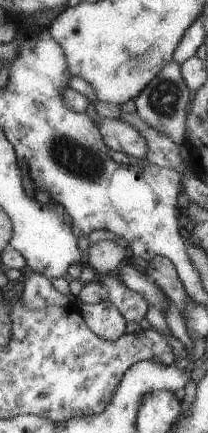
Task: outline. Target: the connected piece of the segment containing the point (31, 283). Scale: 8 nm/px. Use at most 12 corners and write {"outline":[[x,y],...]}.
{"outline":[[29,274],[21,301],[30,309],[65,305],[71,298],[56,292],[50,280]]}

